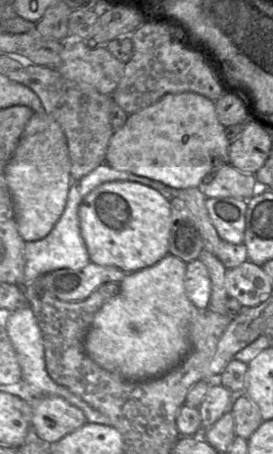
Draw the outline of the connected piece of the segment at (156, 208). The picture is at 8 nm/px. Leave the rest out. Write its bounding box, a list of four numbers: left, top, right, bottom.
[79,183,170,273]

